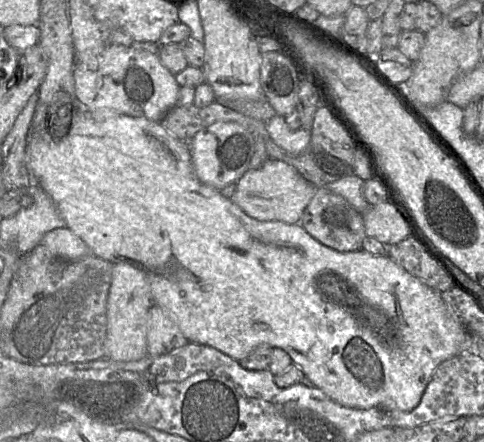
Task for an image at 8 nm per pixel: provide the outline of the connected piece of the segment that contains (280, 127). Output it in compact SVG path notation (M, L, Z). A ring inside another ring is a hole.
M275 115L266 122L268 137L284 151L297 155L302 153L310 142L311 131L290 130L282 116Z

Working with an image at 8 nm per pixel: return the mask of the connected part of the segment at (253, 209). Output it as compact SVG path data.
M267 159L259 168L248 169L244 173L229 199L248 216L259 221L298 224L316 189L294 167L280 160Z

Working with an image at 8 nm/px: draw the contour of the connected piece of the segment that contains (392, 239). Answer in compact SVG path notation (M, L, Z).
M388 201L370 206L361 215L366 236L373 237L384 245L399 243L409 236L409 228L406 222Z

